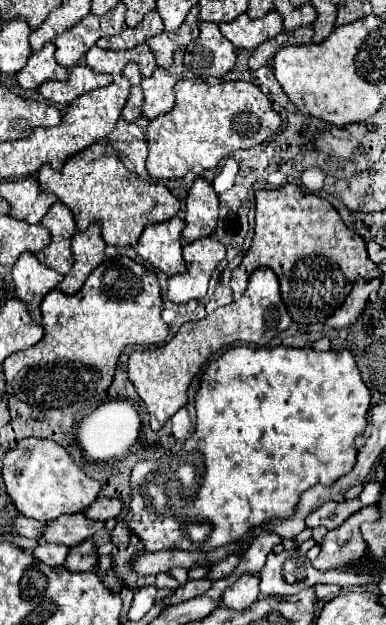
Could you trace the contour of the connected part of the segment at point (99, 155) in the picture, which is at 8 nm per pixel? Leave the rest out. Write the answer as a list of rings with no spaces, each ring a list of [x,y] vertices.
[[[94,143],[82,153],[70,157],[60,171],[54,171],[48,163],[38,171],[40,189],[56,193],[58,199],[72,211],[78,231],[84,231],[90,223],[100,223],[104,241],[114,247],[134,247],[148,225],[166,223],[178,213],[180,201],[170,193],[164,183],[142,179],[128,171],[116,149],[108,143]]]

